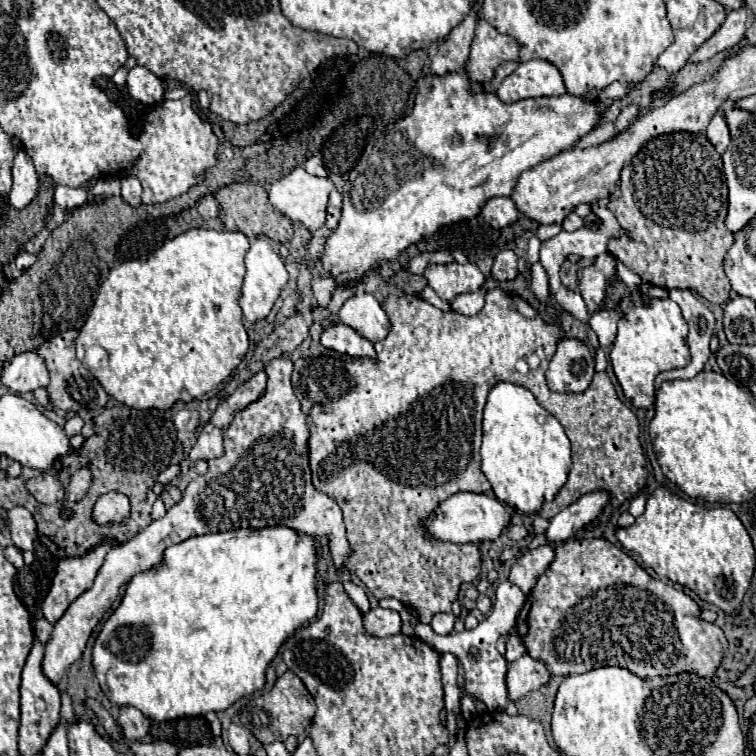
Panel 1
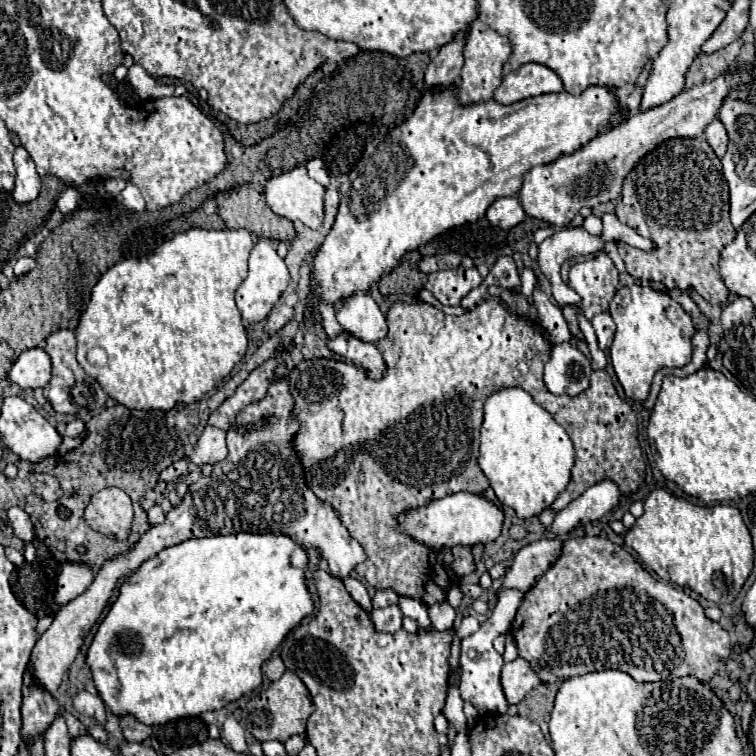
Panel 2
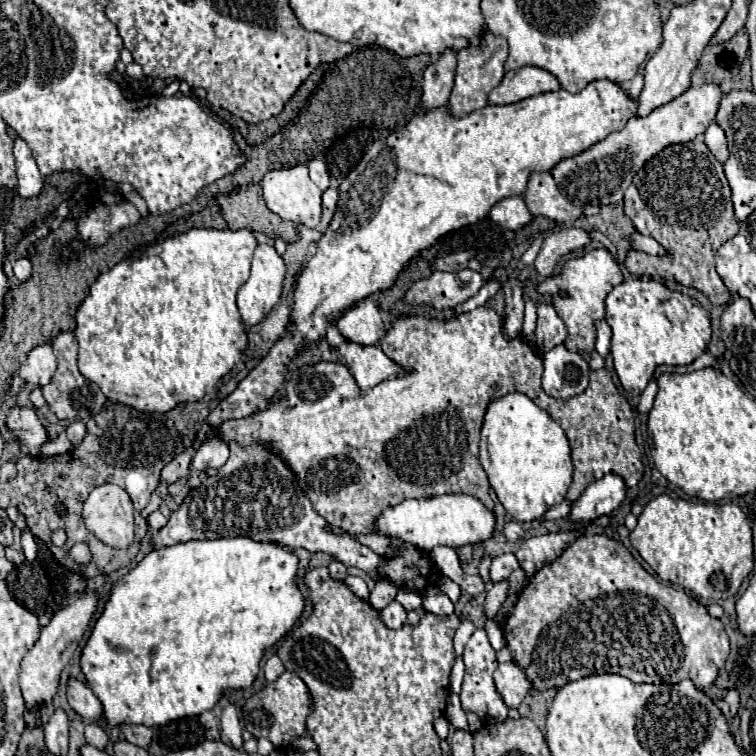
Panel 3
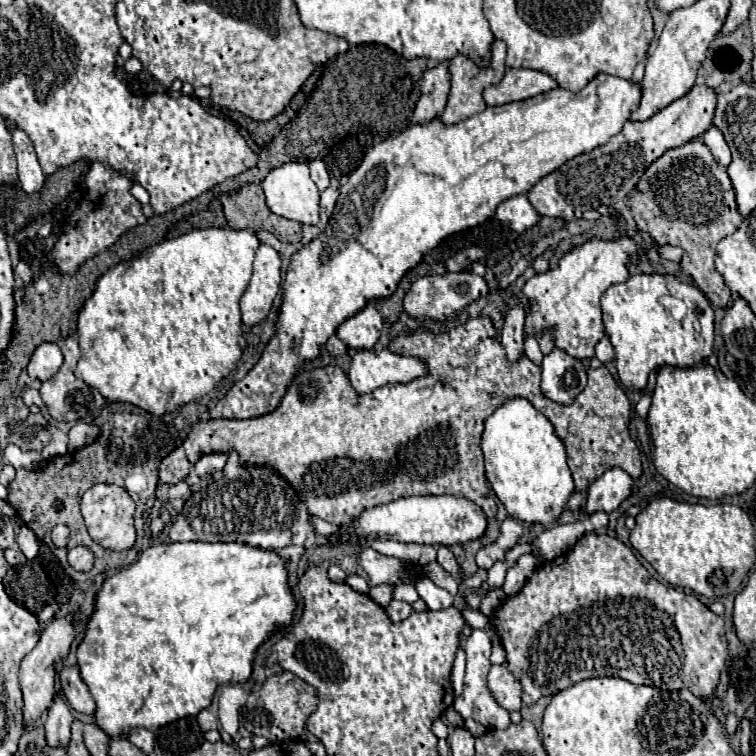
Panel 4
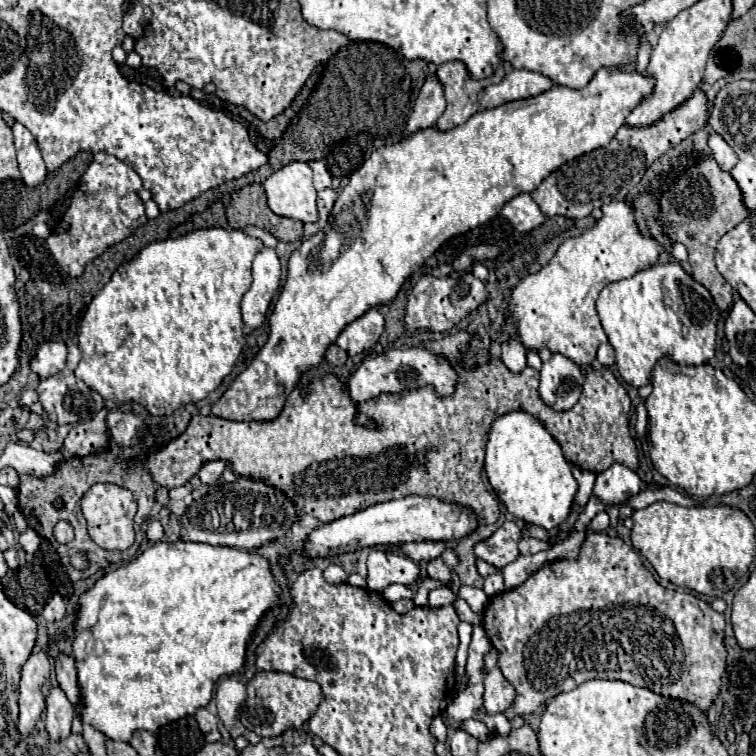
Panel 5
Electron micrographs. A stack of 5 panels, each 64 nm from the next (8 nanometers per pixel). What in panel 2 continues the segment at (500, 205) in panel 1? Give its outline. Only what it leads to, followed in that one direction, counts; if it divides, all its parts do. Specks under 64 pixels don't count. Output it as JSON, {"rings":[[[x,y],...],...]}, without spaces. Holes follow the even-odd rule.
{"rings":[[[510,196],[510,198],[498,198],[498,200],[488,208],[486,218],[490,220],[492,226],[510,230],[510,228],[514,228],[516,224],[520,224],[520,222],[526,218],[526,212],[524,212],[524,208],[520,206],[518,198],[516,198],[516,196]]]}

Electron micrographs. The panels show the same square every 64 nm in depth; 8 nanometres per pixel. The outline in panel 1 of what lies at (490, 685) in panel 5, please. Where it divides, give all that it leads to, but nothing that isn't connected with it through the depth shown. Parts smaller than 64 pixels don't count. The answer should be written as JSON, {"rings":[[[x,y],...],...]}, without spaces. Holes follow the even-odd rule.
{"rings":[[[522,654],[516,662],[508,664],[508,672],[506,672],[508,698],[516,702],[524,698],[528,692],[544,686],[548,680],[550,680],[550,674],[546,666],[540,660],[534,660],[528,654]]]}

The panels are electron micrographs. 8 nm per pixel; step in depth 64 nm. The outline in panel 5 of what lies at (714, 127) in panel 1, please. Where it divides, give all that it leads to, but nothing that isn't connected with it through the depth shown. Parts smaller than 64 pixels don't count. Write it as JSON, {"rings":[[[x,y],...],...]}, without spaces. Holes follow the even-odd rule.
{"rings":[[[716,132],[710,134],[710,140],[708,140],[708,146],[712,150],[712,156],[714,160],[718,162],[718,166],[724,170],[724,172],[730,172],[734,166],[736,166],[736,152],[724,142],[724,138]]]}

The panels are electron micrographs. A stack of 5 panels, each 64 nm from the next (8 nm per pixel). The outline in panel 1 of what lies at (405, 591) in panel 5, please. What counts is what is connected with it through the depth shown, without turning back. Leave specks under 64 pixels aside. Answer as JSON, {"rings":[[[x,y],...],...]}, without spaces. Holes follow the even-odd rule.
{"rings":[[[508,580],[502,582],[498,588],[496,588],[496,602],[492,606],[492,612],[486,616],[484,622],[478,624],[478,628],[474,630],[464,630],[460,634],[448,634],[448,636],[438,636],[432,632],[430,624],[424,624],[420,622],[420,618],[416,616],[416,612],[412,612],[412,608],[404,606],[406,612],[416,620],[416,636],[422,638],[424,642],[432,644],[436,650],[440,652],[452,652],[456,654],[456,658],[460,660],[462,668],[464,668],[464,696],[470,696],[472,700],[480,700],[488,712],[500,712],[500,710],[506,710],[508,706],[508,692],[506,692],[506,670],[508,670],[508,662],[506,658],[496,650],[496,640],[508,632],[512,632],[514,624],[516,624],[516,612],[520,612],[520,608],[524,606],[524,592],[510,584]]]}

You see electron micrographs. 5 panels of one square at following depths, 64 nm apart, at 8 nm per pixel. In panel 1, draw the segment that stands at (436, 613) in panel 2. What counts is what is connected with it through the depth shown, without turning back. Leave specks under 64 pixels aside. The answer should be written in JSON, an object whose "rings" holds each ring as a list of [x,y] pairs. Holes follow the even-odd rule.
{"rings":[[[438,612],[436,616],[432,616],[430,626],[432,626],[432,630],[434,630],[436,634],[446,636],[446,634],[450,634],[450,632],[452,632],[454,622],[456,622],[456,616],[454,616],[452,612]]]}

